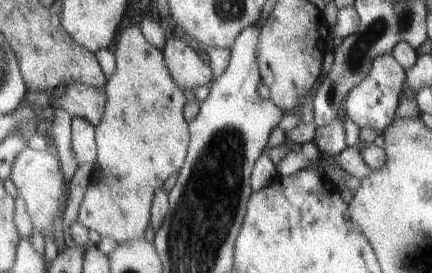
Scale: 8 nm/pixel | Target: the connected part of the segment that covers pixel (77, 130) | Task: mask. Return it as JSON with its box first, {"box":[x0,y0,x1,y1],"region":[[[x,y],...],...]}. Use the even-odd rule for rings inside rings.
{"box":[72,117,97,166],"region":[[[72,117],[72,151],[78,165],[89,163],[95,166],[97,160],[96,128],[87,119]]]}

